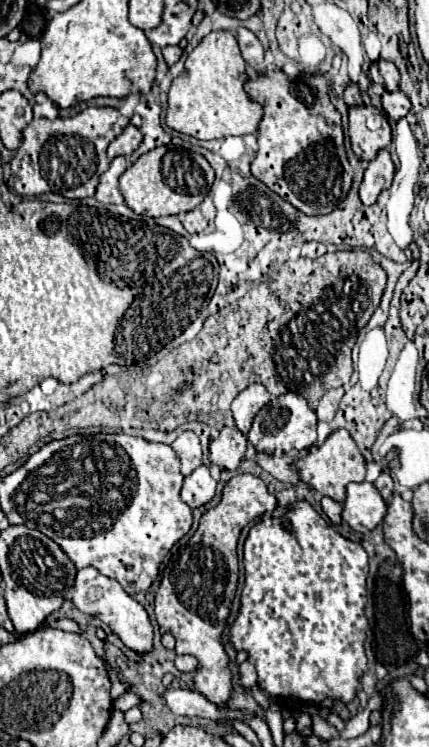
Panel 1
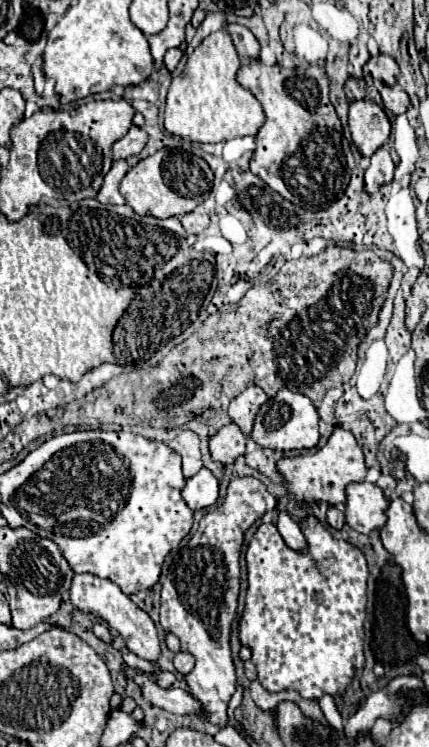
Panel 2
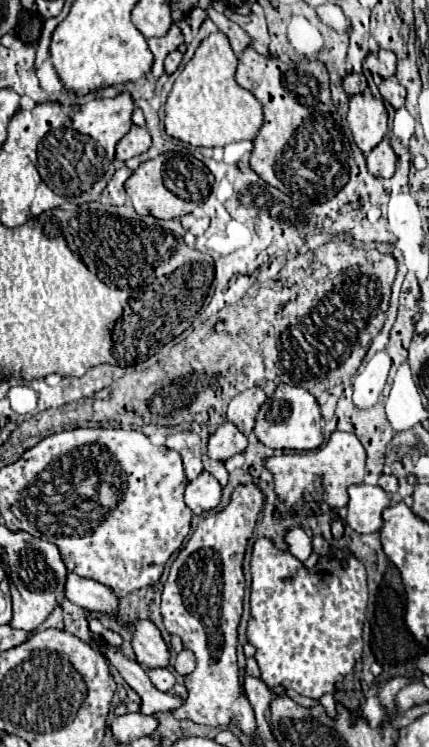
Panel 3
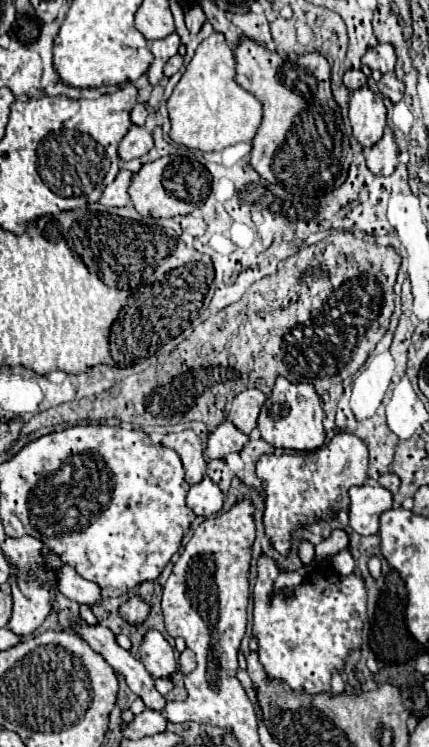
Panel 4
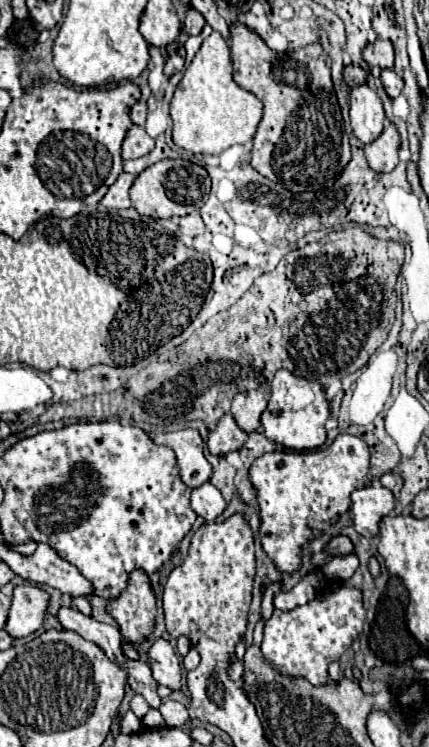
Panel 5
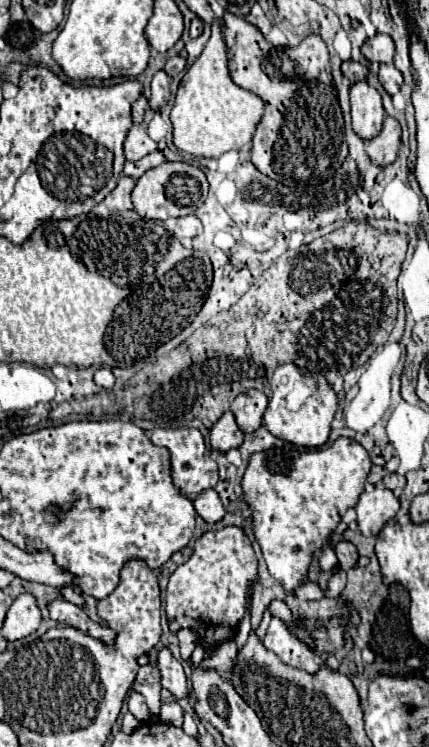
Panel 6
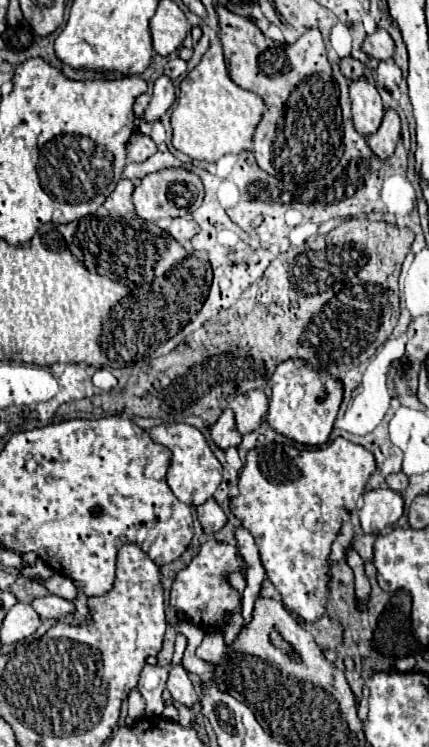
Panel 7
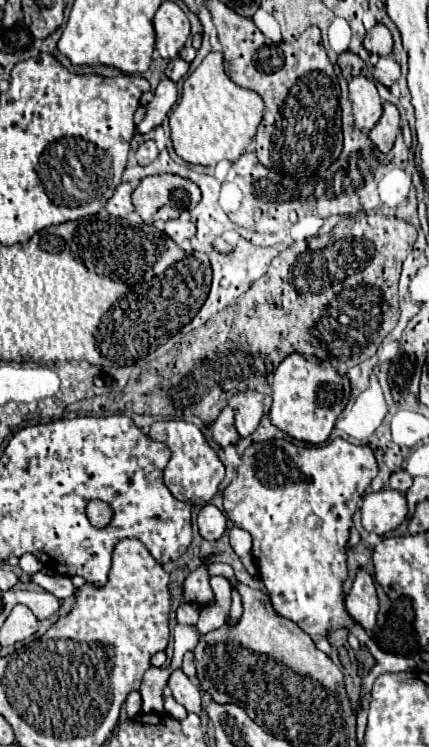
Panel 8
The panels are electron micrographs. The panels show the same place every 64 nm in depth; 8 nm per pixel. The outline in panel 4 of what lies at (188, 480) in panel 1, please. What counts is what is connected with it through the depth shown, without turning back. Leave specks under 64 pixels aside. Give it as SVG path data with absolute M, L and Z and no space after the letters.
M206 476L202 482L190 486L186 502L194 510L196 516L208 518L208 516L214 516L222 510L224 496L222 496L220 488Z

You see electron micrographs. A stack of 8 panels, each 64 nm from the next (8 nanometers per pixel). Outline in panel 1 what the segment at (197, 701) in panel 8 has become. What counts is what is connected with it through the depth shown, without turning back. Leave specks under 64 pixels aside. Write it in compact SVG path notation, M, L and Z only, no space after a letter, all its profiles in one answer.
M84 568L82 572L76 574L76 580L74 580L74 596L72 596L72 602L74 606L84 612L84 614L92 614L92 616L100 616L100 620L104 624L108 624L116 636L134 652L138 654L146 654L146 652L152 652L154 648L154 630L152 630L152 622L146 614L146 610L130 596L124 592L124 588L108 578L108 576L102 576L98 570L94 568Z

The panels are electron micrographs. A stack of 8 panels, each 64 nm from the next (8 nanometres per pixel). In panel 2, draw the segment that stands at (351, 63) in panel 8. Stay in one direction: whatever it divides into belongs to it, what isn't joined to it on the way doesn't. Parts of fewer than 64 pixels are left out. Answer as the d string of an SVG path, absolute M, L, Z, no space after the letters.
M348 78L346 84L344 84L344 92L350 100L358 100L358 98L364 98L366 94L366 88L364 88L364 80L358 80L358 78Z

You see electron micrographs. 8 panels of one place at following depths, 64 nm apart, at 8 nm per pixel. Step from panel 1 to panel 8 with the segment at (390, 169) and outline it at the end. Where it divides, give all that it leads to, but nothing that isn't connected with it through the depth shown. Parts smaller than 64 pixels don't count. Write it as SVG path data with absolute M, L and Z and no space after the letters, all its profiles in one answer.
M384 102L384 112L382 118L378 120L378 124L370 130L370 140L378 146L380 152L388 152L394 144L394 138L400 130L400 114L398 108L390 102Z

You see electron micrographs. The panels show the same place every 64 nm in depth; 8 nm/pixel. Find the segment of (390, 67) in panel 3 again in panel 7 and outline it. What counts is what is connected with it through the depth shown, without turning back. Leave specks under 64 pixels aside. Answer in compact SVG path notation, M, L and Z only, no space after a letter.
M378 28L374 34L366 36L362 50L376 60L388 60L394 52L394 40L390 38L390 34L384 28Z

